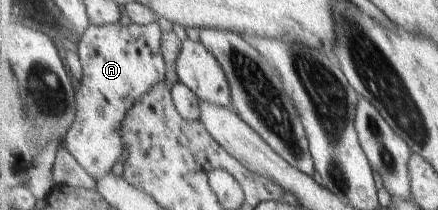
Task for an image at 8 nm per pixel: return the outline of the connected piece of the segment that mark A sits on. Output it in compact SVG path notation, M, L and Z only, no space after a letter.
M158 21L148 26L90 24L78 43L82 77L76 91L76 116L64 143L80 166L96 181L110 173L116 162L124 159L121 126L126 113L157 82L167 80L168 64L162 54L162 35Z

